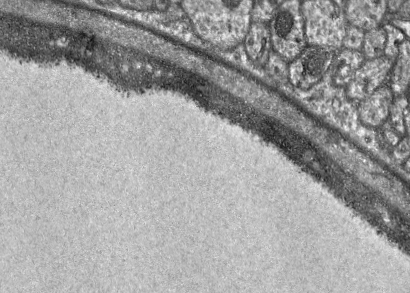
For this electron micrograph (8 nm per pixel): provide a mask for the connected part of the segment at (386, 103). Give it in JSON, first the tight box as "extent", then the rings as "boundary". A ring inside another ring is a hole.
{"extent":[357,84,394,129],"boundary":[[[388,84],[381,85],[369,97],[357,102],[360,121],[368,127],[377,129],[388,119],[393,99],[394,95]]]}

